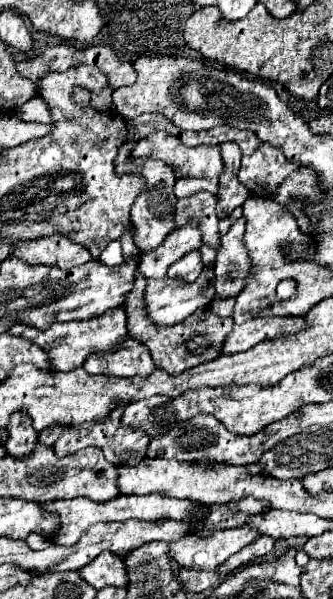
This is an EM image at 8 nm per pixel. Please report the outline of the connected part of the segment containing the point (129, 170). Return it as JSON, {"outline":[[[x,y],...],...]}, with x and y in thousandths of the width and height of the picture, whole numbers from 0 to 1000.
{"outline":[[[390,234],[378,237],[348,267],[342,267],[342,277],[354,284],[360,294],[372,290],[408,290],[408,294],[426,294],[438,301],[438,321],[426,321],[408,337],[396,341],[396,351],[390,351],[390,367],[408,381],[408,407],[426,421],[450,421],[462,417],[523,381],[523,344],[529,344],[529,327],[523,327],[523,280],[511,280],[511,274],[486,274],[474,267],[390,267],[390,254],[402,250],[402,240],[408,234]]]}

